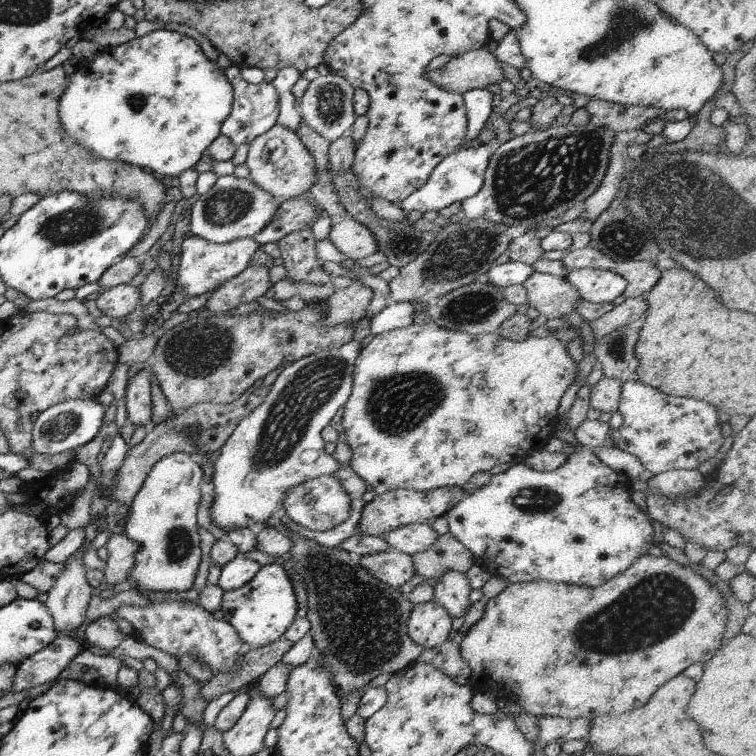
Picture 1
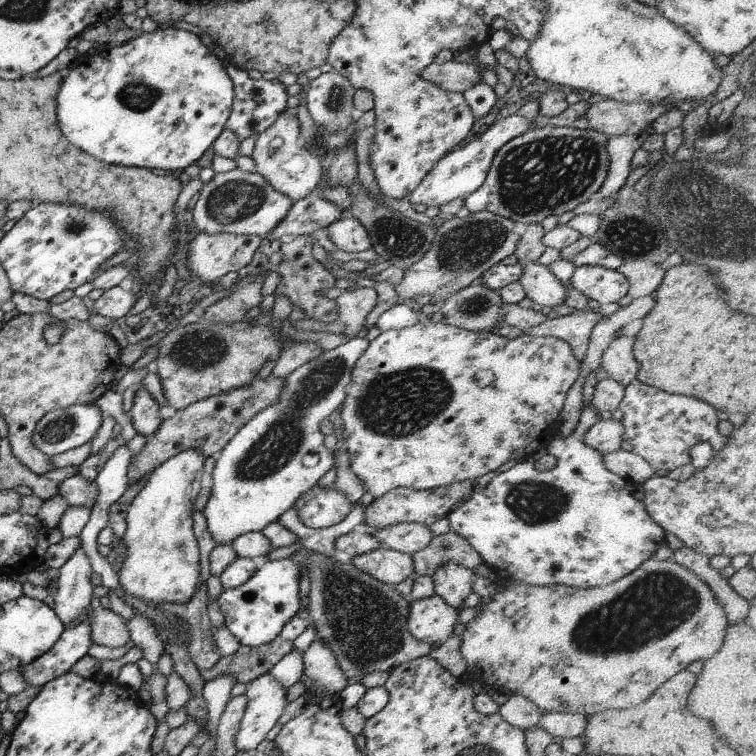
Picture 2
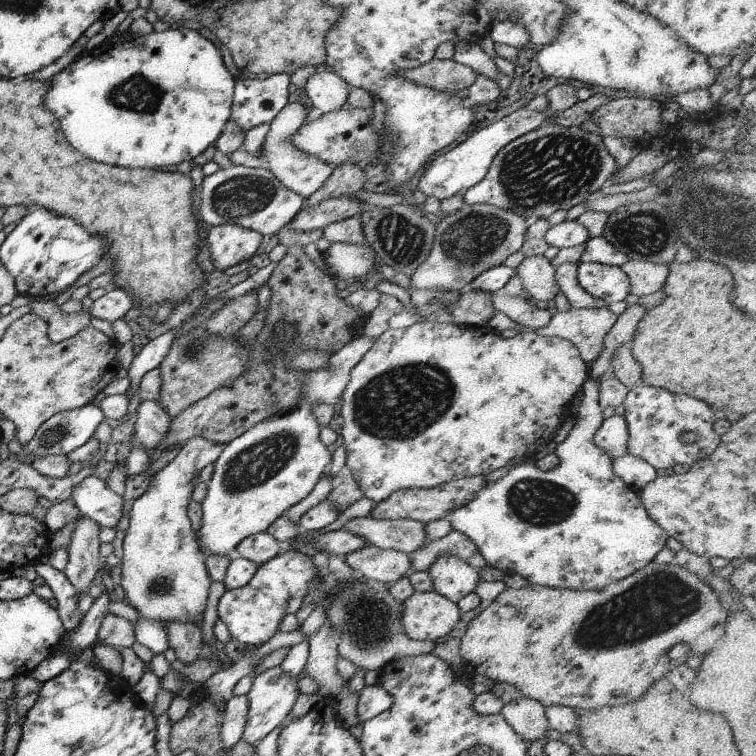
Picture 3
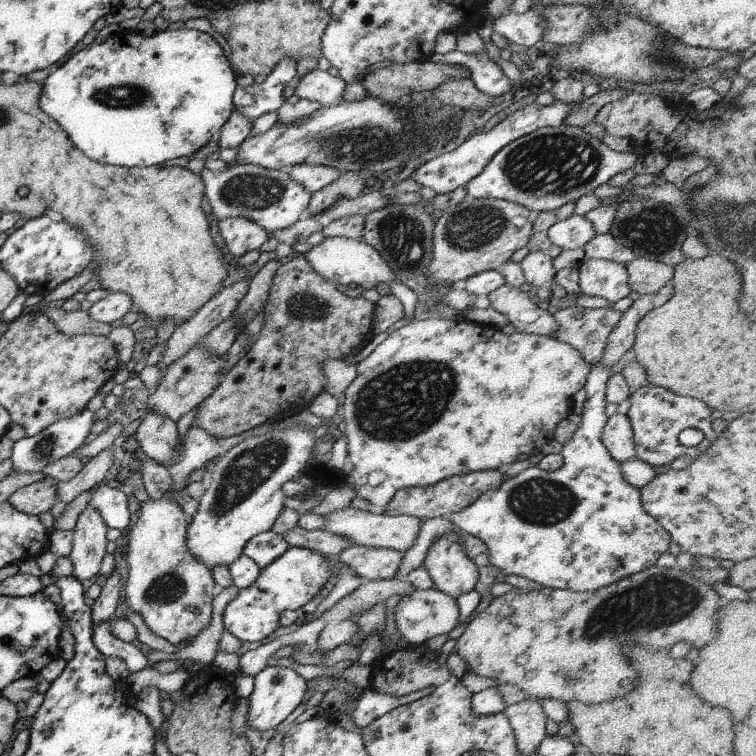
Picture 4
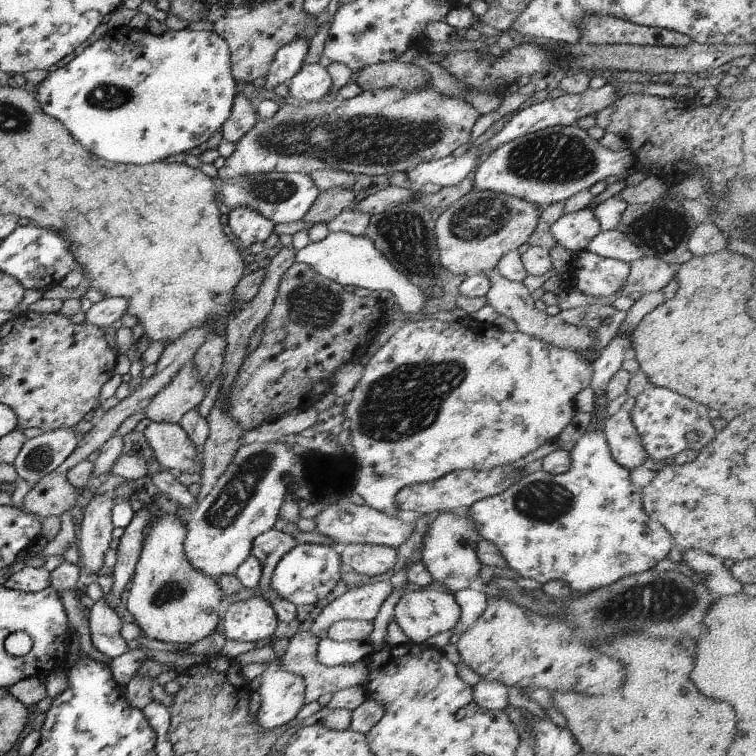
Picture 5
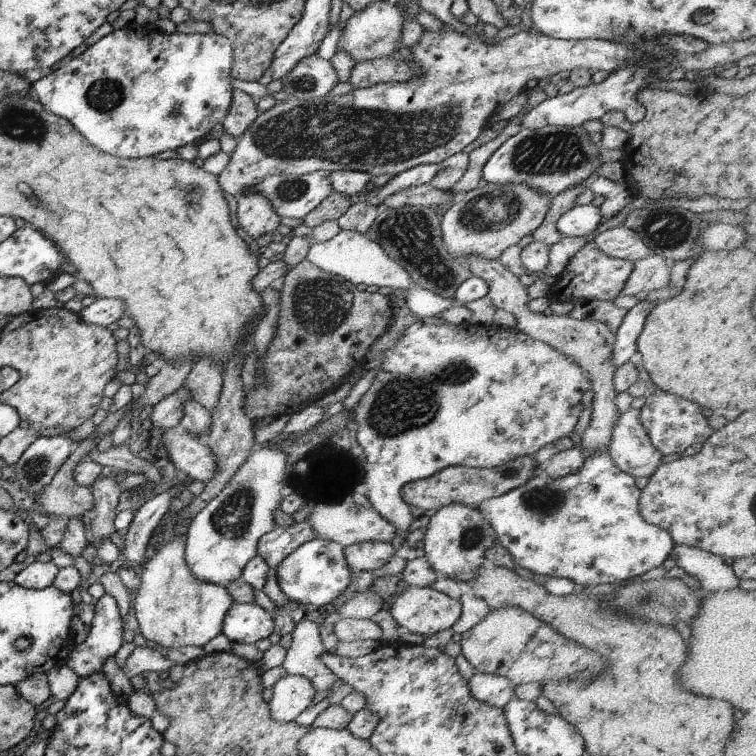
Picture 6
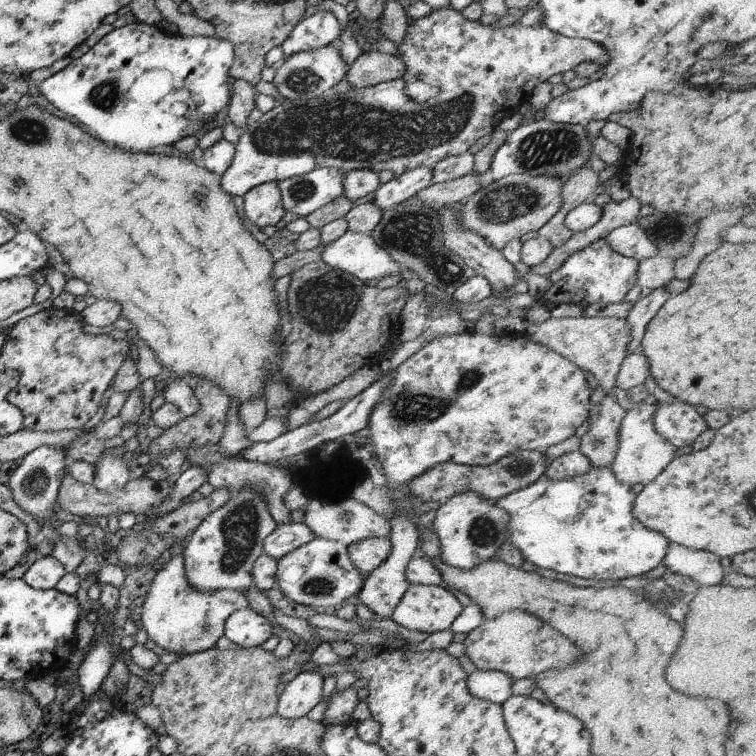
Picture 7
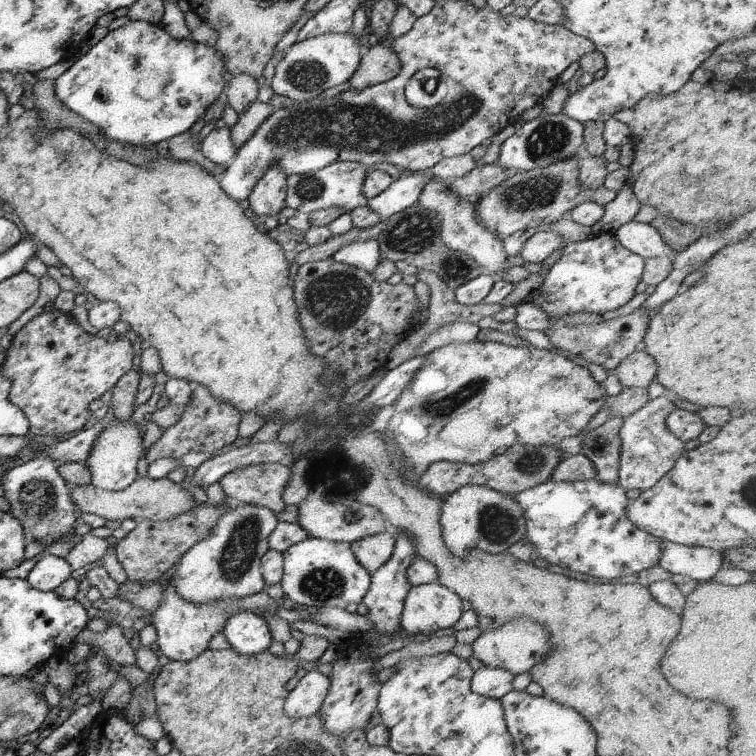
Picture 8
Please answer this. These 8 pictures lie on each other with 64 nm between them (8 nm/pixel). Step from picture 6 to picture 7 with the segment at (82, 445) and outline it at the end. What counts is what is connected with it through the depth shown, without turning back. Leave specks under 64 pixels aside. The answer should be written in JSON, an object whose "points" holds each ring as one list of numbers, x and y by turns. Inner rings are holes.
{"points":[[67,458,64,476,62,476,62,484,58,488,58,502,56,507,60,507,62,512,69,512,73,515,87,515,87,516,102,516,108,517,112,514,136,514,141,516,146,514,152,506,156,506,160,500,164,500,170,492,172,492,172,482,169,480,150,480,150,478,141,477,140,473,136,473,135,478,126,484,125,489,122,492,115,493,114,495,107,494,97,490,93,484,83,484,77,482,70,474,68,469,70,468,71,459]]}

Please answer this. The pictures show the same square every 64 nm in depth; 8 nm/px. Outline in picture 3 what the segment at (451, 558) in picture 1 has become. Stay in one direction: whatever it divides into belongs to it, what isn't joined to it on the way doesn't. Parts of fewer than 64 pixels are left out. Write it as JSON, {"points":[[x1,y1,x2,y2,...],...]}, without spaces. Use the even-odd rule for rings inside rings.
{"points":[[452,531,448,536,434,540,416,550,410,556,411,567,418,572,429,572,430,566,436,562,438,556,452,554,462,562,468,562,476,571,486,566,485,559,478,550,478,546,459,531]]}

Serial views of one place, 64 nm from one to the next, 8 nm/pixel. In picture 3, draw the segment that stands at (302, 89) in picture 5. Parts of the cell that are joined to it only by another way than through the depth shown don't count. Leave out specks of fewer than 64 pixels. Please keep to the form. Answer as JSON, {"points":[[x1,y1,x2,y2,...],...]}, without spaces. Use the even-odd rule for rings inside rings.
{"points":[[333,71,318,72,306,84,306,96,312,102,314,114,324,116,348,106,350,84]]}

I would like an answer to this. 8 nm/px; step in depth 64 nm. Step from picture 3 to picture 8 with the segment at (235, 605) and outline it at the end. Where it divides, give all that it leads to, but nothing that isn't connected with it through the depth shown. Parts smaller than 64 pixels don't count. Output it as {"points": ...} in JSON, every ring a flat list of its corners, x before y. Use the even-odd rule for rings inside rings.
{"points":[[308,537,308,540,290,546,290,549,283,553,284,568,280,582,286,597,317,609,346,609,348,604,361,606,362,598,370,588,372,574,364,570,364,566,360,566,350,546,346,541,337,542,317,537],[251,611,234,613,223,627,223,633,231,649,241,654,267,650,273,641,267,622]]}

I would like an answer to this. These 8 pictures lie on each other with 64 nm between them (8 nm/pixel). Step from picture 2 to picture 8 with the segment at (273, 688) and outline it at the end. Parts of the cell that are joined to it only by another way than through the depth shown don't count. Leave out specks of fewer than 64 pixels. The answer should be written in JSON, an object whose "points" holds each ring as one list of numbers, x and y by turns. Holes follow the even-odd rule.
{"points":[[312,670,288,692,284,702,284,714,288,718,300,719,317,715,328,695,331,680,322,672]]}

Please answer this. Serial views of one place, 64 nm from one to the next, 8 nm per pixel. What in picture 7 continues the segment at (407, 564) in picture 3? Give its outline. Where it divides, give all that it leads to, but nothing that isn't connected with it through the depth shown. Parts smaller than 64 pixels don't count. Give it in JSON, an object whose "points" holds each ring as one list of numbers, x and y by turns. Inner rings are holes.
{"points":[[370,538,348,546,348,556,358,572,372,573,391,554,390,538]]}

